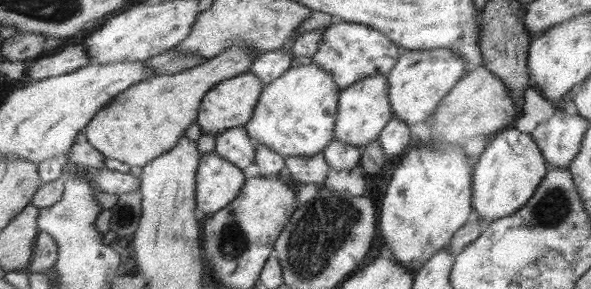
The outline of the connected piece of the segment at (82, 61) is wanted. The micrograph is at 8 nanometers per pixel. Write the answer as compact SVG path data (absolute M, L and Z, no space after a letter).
M71 44L58 53L47 53L34 60L26 74L34 82L49 76L65 75L89 65L93 65L93 59L85 51L85 47Z

